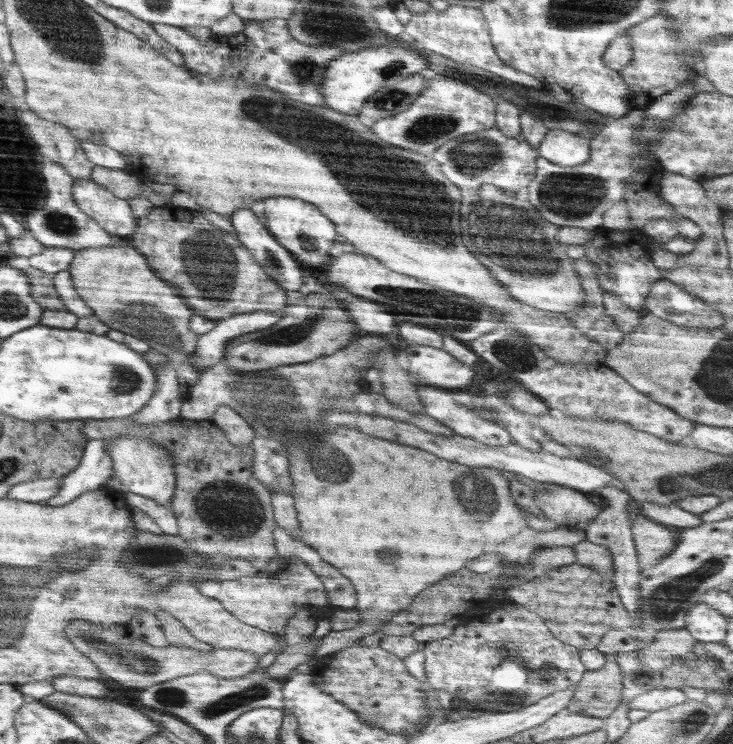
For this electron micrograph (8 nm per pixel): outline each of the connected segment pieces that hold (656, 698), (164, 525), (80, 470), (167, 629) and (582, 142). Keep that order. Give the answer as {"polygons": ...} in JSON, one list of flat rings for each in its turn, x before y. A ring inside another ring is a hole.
{"polygons":[[[663,685,659,689,645,692,628,703,631,710,646,710,649,714,652,712,668,709,686,702,688,698,681,689,669,688]],[[124,492,125,500,131,507,136,507,148,516,151,516,156,524,167,535,178,535,179,526,176,520,176,515,170,510,170,505,158,504,152,499,130,493]],[[90,440,79,465,61,477,61,485,55,495,41,501,47,506,64,506,87,490,107,487,113,476,112,459,106,451,108,440]],[[162,610,155,614,159,620,160,626,163,628,165,638,171,646,184,649,192,649,200,653,210,653,213,647,210,644,202,643,202,641,192,637,188,629,169,612]],[[550,130,537,148,537,154,558,166,577,166,588,161,589,141,586,136,565,130]]]}

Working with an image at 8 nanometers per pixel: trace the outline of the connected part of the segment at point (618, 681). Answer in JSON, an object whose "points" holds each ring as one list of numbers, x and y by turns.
{"points":[[611,656,604,667,596,672,586,672,582,680,571,688,572,704,566,710,605,720,622,702,624,679,618,662]]}

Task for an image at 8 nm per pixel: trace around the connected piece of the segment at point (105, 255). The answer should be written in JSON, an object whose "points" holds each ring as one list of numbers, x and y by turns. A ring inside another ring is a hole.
{"points":[[129,240,121,242,118,246,88,247,79,250,74,258,67,268,71,274,71,282,76,289,76,294,92,310,95,319,106,323,110,329,144,339,149,348,158,350,176,366,187,362,193,356,199,335,194,334,189,327,190,310,186,308,182,298,176,296,174,286,155,274,147,263,146,257,134,248]]}

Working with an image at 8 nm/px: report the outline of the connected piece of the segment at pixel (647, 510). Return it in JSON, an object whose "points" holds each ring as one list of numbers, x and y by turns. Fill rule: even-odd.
{"points":[[656,502,640,503,641,514,671,528,692,528,703,523,700,515,682,510,678,505,662,506]]}

